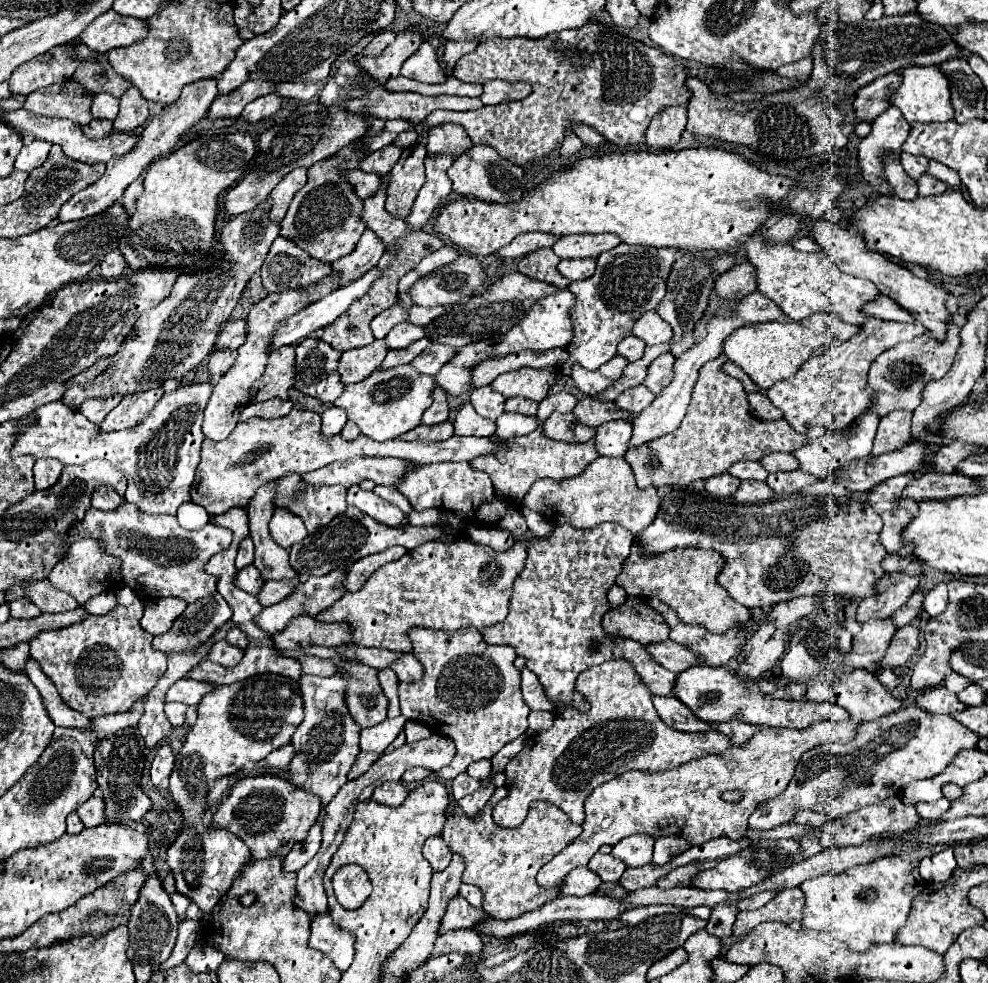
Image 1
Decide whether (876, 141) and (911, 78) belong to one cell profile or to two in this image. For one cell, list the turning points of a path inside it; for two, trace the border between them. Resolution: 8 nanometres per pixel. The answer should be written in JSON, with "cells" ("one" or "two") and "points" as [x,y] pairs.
{"cells":"two","points":[[891,104],[893,106],[896,106],[902,112],[902,115],[904,115],[906,121],[910,124]]}

